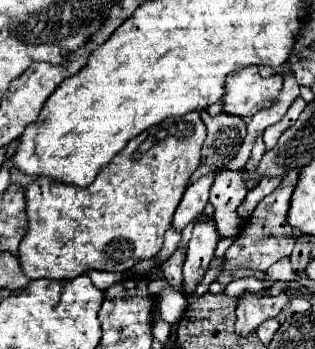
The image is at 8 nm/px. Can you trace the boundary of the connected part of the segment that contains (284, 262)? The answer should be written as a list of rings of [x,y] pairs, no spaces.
[[[284,257],[280,259],[278,263],[274,263],[268,271],[266,271],[266,289],[270,287],[272,281],[296,281],[298,277],[292,273],[292,267],[290,267],[290,259]]]

